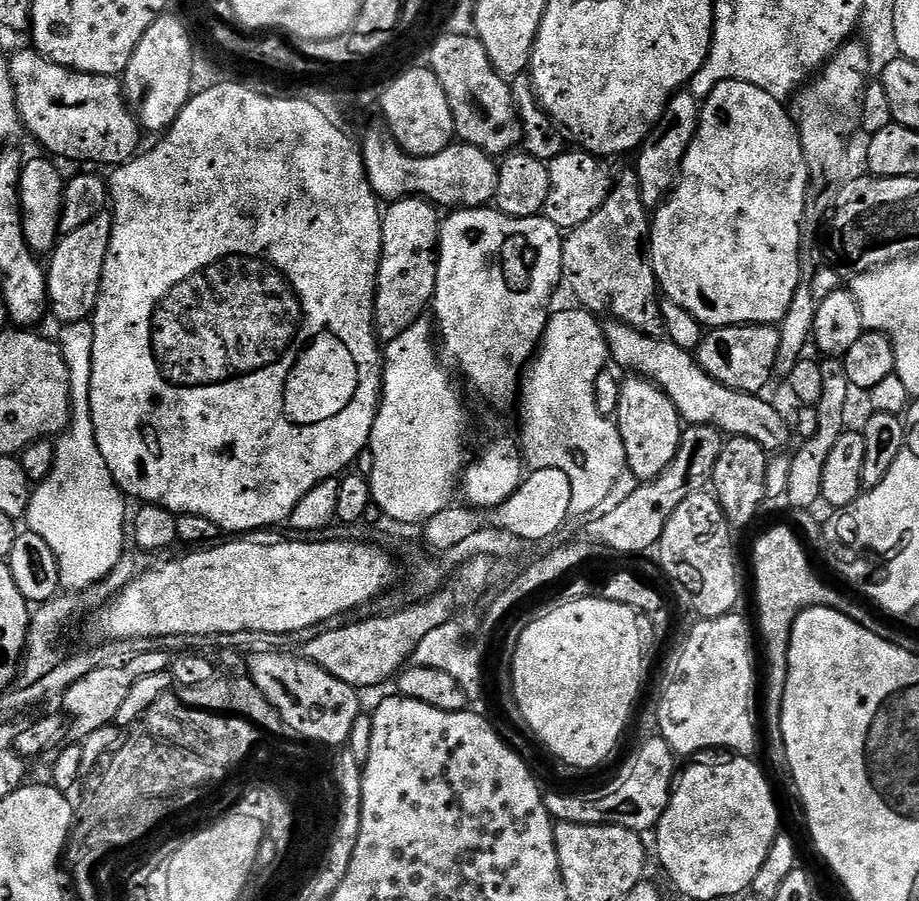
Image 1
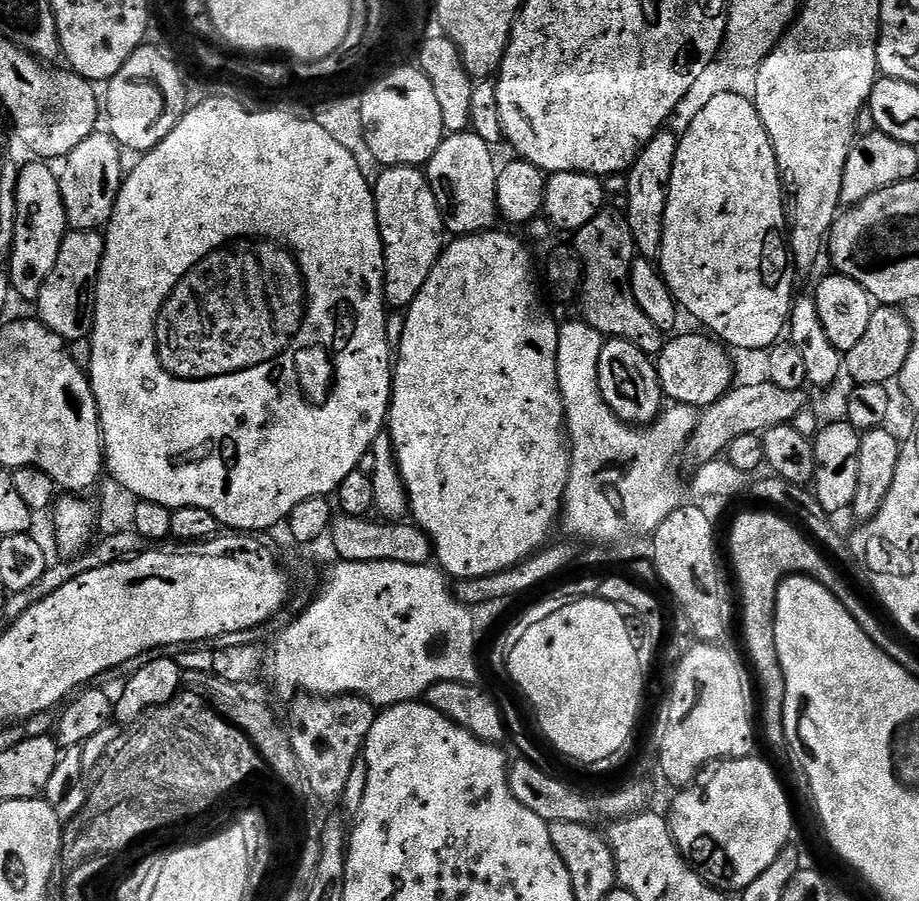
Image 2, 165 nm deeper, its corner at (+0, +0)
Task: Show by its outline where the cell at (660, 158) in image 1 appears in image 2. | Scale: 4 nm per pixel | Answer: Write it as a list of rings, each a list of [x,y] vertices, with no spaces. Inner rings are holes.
[[[662,130],[643,149],[628,172],[628,208],[626,215],[634,234],[637,253],[643,259],[660,257],[662,234],[665,228],[665,210],[668,201],[670,178],[673,177],[674,158],[677,157],[679,137],[669,130]]]

